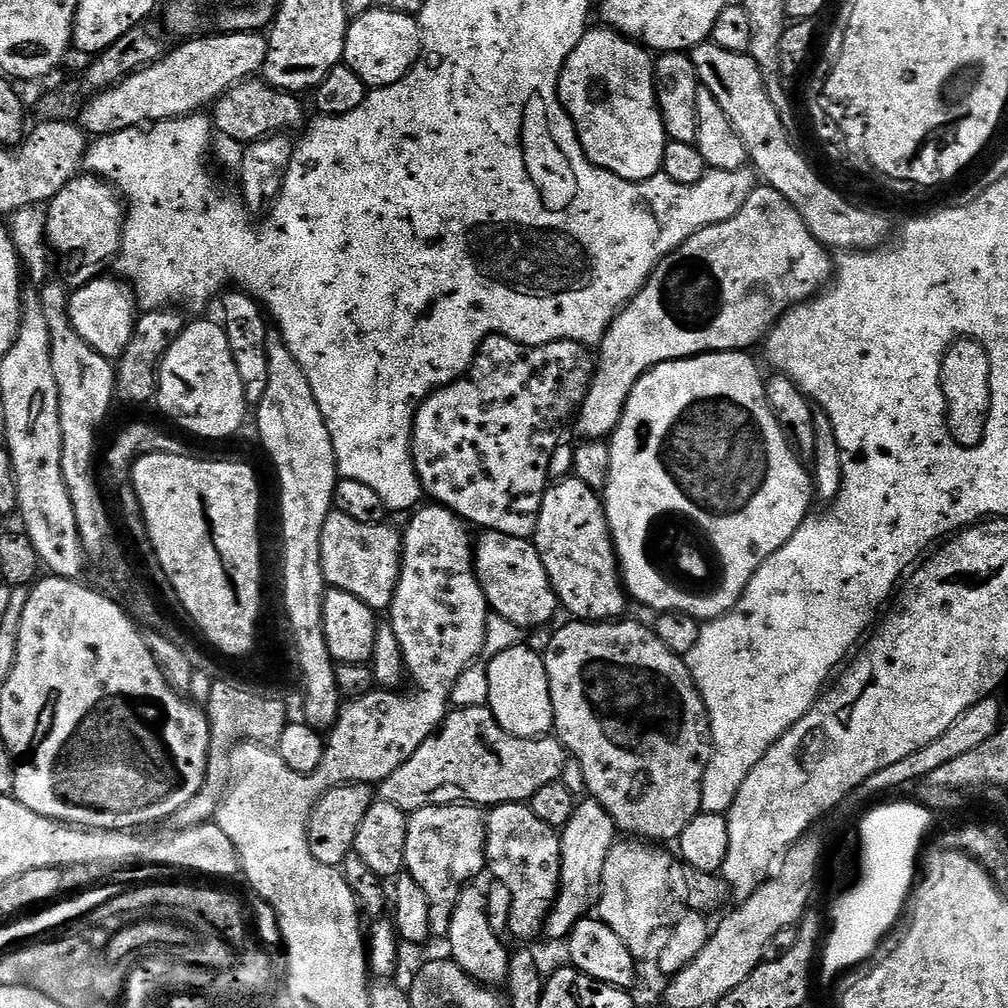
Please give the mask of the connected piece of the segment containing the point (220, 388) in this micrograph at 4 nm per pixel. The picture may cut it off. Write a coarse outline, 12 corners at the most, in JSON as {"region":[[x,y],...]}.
{"region":[[185,323],[160,362],[158,401],[204,440],[235,437],[250,405],[230,342]]}

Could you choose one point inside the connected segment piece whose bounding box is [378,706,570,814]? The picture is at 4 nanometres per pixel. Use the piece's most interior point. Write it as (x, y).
(469, 760)

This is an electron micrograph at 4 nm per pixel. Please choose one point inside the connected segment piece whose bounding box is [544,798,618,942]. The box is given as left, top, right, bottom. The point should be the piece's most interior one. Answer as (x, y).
(586, 841)

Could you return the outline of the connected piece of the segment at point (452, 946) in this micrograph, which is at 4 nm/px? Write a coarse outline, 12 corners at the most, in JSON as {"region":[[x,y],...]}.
{"region":[[483,887],[460,892],[446,943],[471,980],[507,985],[510,948]]}

